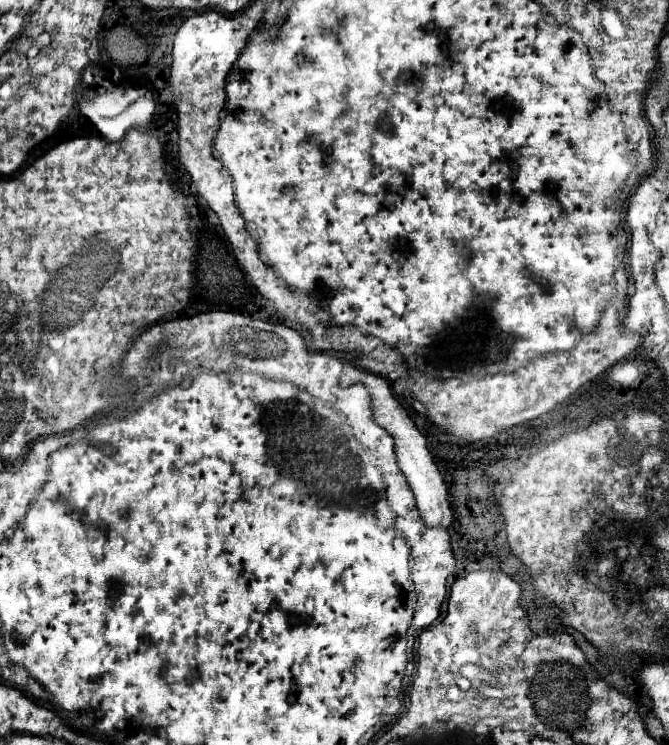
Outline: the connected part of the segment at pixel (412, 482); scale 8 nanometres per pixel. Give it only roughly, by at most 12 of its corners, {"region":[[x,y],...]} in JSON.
{"region":[[344,363],[342,385],[370,391],[374,421],[394,437],[422,519],[452,523],[426,437],[384,377]]}

